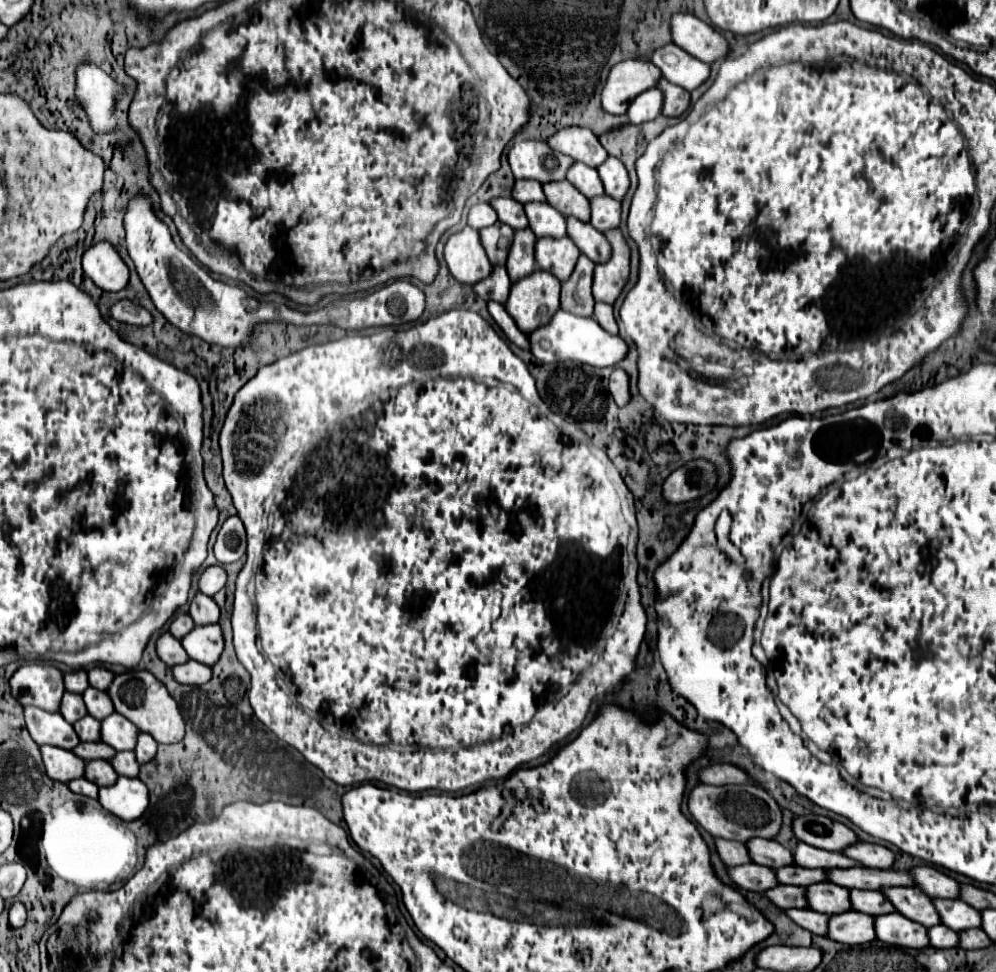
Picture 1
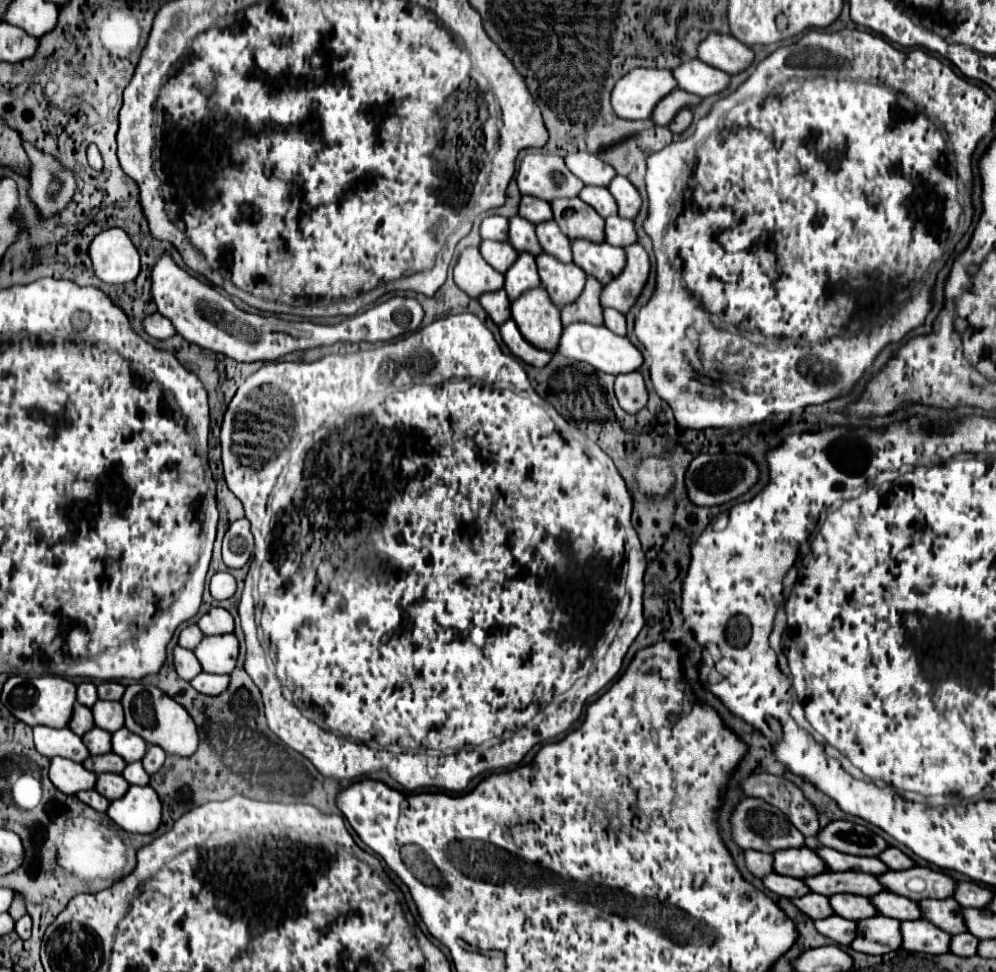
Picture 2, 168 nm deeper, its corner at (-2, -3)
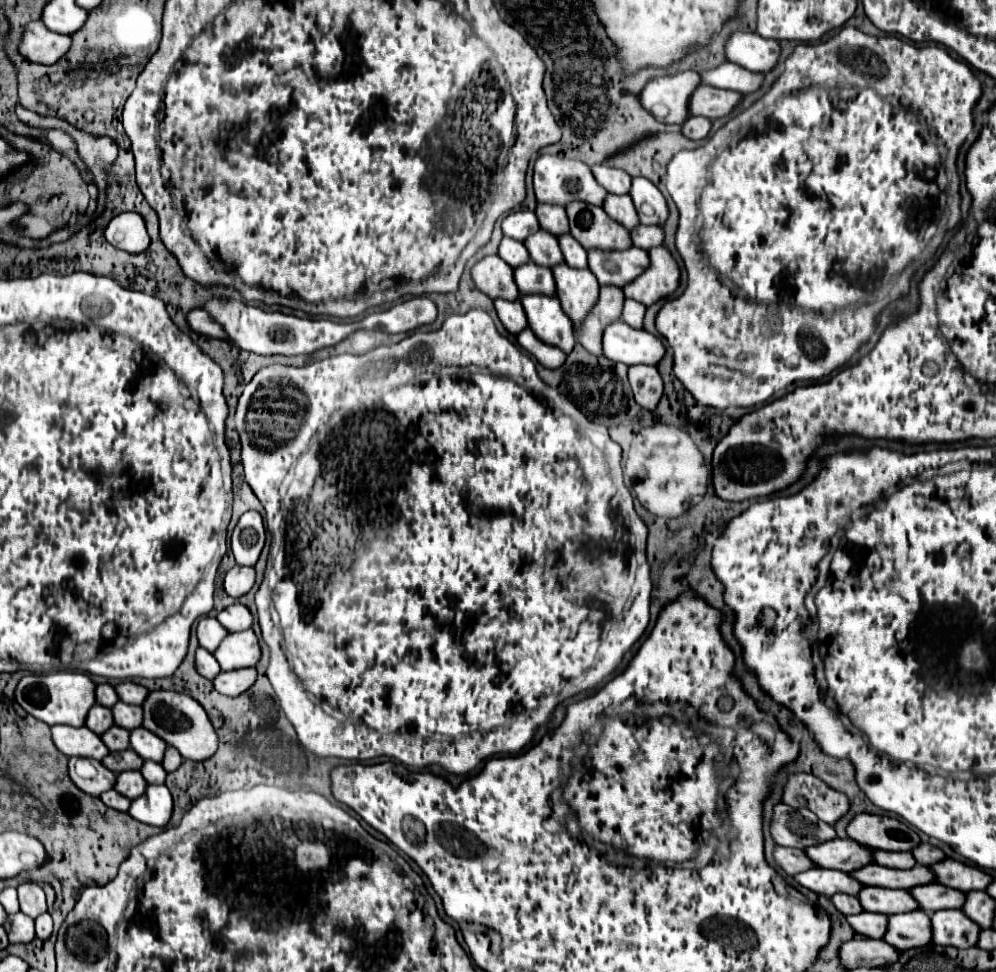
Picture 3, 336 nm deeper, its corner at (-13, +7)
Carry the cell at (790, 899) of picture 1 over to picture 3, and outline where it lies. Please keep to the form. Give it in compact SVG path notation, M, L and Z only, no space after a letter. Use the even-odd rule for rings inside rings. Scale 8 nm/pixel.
M836 894L832 896L832 902L834 906L842 912L842 914L860 914L862 912L862 906L860 902L854 898L854 896L846 896L846 894Z

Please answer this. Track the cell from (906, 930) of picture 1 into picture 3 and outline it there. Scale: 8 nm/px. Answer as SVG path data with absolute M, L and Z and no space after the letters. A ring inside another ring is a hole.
M938 910L932 914L934 944L972 948L978 942L980 926L974 924L962 910Z

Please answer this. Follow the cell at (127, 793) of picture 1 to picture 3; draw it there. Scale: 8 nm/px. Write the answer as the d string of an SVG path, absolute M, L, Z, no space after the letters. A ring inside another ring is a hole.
M148 786L144 796L132 802L130 812L134 820L164 828L172 816L172 796L166 786Z

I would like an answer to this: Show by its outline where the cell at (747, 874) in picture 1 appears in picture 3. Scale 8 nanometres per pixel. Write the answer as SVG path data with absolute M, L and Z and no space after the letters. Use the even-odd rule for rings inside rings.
M812 868L806 872L800 872L794 876L796 882L816 894L824 896L834 896L838 892L858 896L864 884L854 880L850 874L840 872L840 870L824 870L824 868Z

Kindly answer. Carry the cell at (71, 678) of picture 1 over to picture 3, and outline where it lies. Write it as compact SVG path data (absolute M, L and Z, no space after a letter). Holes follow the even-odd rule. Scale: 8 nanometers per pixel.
M100 684L96 688L96 700L98 700L98 704L102 704L106 708L112 708L120 698L118 698L116 690L110 684Z

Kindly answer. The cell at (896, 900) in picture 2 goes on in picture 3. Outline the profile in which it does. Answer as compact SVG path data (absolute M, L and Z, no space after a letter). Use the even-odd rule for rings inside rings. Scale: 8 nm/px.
M938 882L912 888L910 892L918 900L920 908L926 912L936 912L936 910L944 910L944 908L962 908L964 900L966 900L964 892L942 886Z

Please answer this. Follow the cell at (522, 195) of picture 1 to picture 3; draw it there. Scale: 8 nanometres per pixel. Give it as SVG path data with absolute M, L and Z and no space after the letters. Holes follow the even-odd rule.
M538 204L536 206L536 216L540 220L540 226L550 232L552 236L562 236L568 234L568 216L564 208L554 208L554 206L546 206L546 204Z

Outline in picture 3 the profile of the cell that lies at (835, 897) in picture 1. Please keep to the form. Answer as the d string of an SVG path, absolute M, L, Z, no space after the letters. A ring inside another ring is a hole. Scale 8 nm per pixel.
M866 886L858 894L858 900L864 910L880 912L886 916L900 914L900 912L912 912L920 908L918 902L912 898L910 890L890 890L890 888Z

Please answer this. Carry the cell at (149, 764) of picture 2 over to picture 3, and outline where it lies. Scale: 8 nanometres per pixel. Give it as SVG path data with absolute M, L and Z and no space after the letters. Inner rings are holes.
M168 748L166 750L166 756L164 756L164 760L162 760L162 766L164 766L164 770L166 772L174 772L180 764L182 764L182 756L176 752L176 748Z

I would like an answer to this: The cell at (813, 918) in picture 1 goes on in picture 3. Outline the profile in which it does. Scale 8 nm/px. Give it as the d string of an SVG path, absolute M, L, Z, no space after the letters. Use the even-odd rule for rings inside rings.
M862 912L862 914L852 914L848 916L850 926L868 938L884 938L886 928L888 928L888 916L884 914L874 914L874 912Z

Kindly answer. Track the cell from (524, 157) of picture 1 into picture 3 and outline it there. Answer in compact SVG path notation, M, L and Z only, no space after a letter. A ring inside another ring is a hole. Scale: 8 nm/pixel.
M544 154L536 160L534 166L534 192L536 192L536 200L540 204L558 204L558 206L566 206L568 202L588 202L594 206L602 206L608 192L596 182L592 168L580 160L570 160L564 156L550 156Z

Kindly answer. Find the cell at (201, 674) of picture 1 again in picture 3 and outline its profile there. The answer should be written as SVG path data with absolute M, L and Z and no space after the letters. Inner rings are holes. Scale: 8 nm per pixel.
M240 668L238 672L220 672L212 684L224 696L240 696L256 682L256 676L256 668Z

